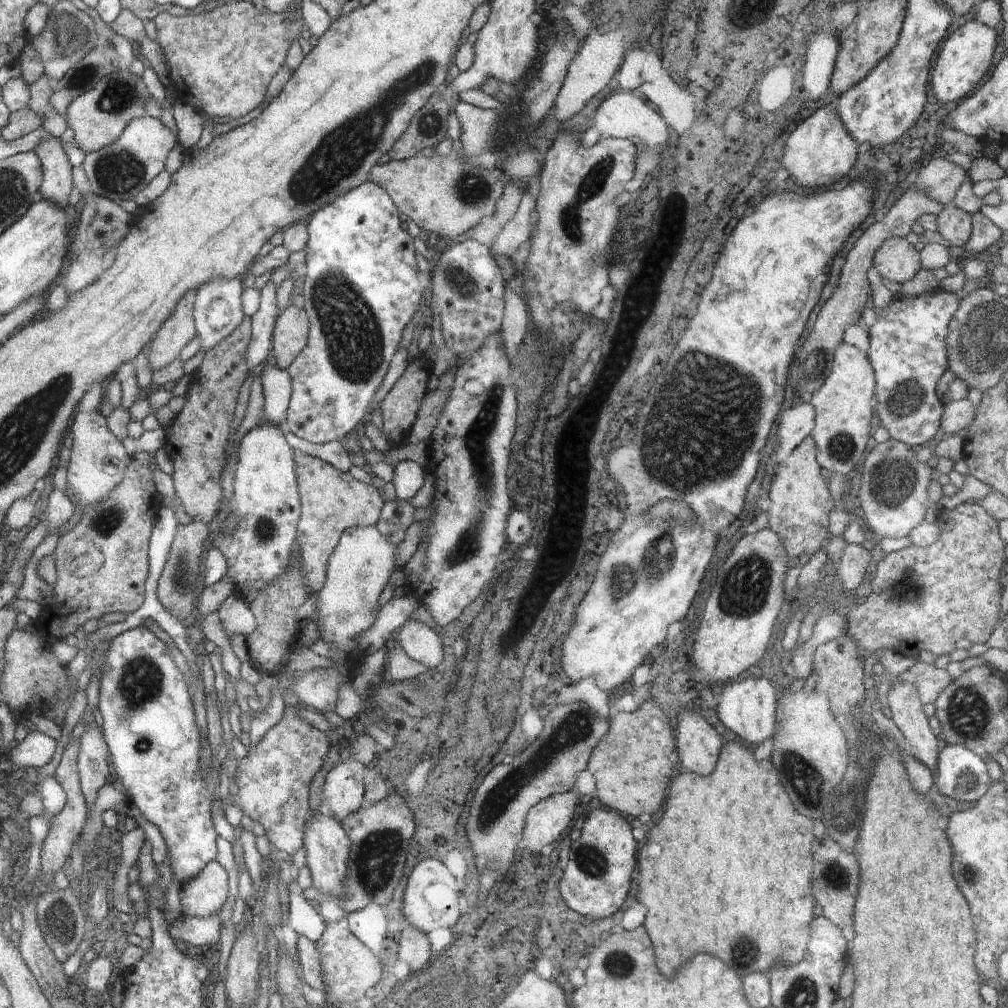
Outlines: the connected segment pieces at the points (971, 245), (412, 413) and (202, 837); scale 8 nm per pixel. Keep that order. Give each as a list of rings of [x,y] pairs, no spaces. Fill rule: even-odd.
[[[981,211],[971,215],[972,234],[969,241],[964,246],[967,257],[975,256],[983,250],[994,251],[1000,246],[1001,236],[1004,234],[993,222],[990,222]]]
[[[420,351],[417,357],[409,358],[408,361],[408,366],[402,376],[395,382],[386,398],[378,404],[383,420],[380,430],[392,447],[404,446],[406,444],[405,440],[408,438],[416,420],[422,399],[427,394],[427,386],[433,368],[424,351]]]
[[[142,625],[135,629],[128,629],[112,640],[107,652],[107,667],[99,680],[100,695],[98,700],[98,708],[102,714],[103,720],[101,733],[109,748],[109,757],[116,767],[118,778],[122,781],[127,792],[126,796],[128,796],[130,803],[133,805],[132,817],[142,816],[152,825],[156,826],[156,828],[160,829],[172,856],[172,874],[176,874],[181,884],[184,881],[189,881],[190,877],[195,877],[210,861],[216,861],[216,852],[218,852],[218,849],[216,849],[216,838],[218,838],[218,834],[214,828],[209,808],[212,802],[212,793],[218,793],[220,771],[220,765],[214,766],[211,764],[207,779],[203,779],[200,775],[198,752],[202,744],[202,738],[200,737],[198,726],[196,726],[196,716],[194,715],[191,698],[188,695],[188,687],[185,679],[185,675],[178,670],[178,667],[170,658],[164,642]]]

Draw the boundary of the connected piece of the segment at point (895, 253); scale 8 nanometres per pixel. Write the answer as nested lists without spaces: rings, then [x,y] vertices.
[[[890,237],[875,252],[872,267],[882,278],[903,283],[922,268],[921,256],[906,237]]]

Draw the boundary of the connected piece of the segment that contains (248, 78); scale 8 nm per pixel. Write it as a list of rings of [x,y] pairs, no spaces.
[[[234,1],[225,3],[224,6],[219,4],[215,9],[208,11],[208,14],[198,14],[198,16],[192,16],[192,14],[190,14],[190,16],[182,16],[182,18],[176,18],[176,16],[170,16],[170,14],[162,12],[162,14],[158,14],[158,16],[154,18],[154,24],[157,30],[156,42],[160,44],[160,48],[162,48],[168,65],[170,85],[173,86],[174,90],[178,90],[178,81],[182,80],[182,84],[184,84],[184,88],[186,88],[186,96],[188,96],[190,100],[196,98],[196,100],[198,100],[198,108],[200,108],[205,115],[208,114],[212,119],[222,118],[222,116],[226,116],[226,118],[240,118],[240,116],[244,116],[248,114],[248,112],[252,112],[252,110],[258,108],[258,106],[264,102],[267,86],[272,77],[282,68],[282,65],[285,64],[289,44],[294,39],[298,39],[301,31],[305,28],[304,21],[300,18],[300,15],[296,21],[288,21],[286,14],[274,14],[270,11],[266,11],[257,1]]]

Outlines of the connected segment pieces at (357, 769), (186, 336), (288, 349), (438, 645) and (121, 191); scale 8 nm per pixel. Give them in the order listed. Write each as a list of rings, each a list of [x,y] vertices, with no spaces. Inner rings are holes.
[[[355,759],[338,763],[325,778],[323,802],[325,811],[340,822],[349,814],[364,808],[362,775],[365,766]]]
[[[188,291],[176,303],[175,311],[159,328],[158,337],[150,346],[148,360],[151,371],[168,366],[180,358],[181,351],[197,336],[193,317],[196,291]]]
[[[290,305],[278,315],[273,328],[272,350],[276,364],[287,369],[306,346],[309,335],[309,318],[306,311]]]
[[[408,620],[400,627],[398,642],[412,660],[424,665],[427,670],[436,668],[443,661],[444,646],[440,635],[426,623]]]
[[[148,115],[132,119],[118,140],[86,154],[82,167],[92,192],[100,199],[110,199],[118,203],[134,199],[164,170],[166,158],[178,142],[177,136],[160,119]]]

